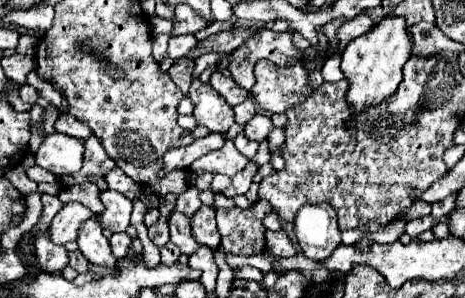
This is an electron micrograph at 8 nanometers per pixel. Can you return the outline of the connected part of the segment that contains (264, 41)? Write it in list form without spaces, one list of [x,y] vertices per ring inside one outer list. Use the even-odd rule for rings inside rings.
[[[260,29],[254,35],[250,35],[242,47],[238,47],[232,53],[228,71],[232,73],[232,79],[240,87],[248,89],[254,85],[252,69],[260,59],[269,60],[278,67],[284,68],[300,63],[302,55],[304,51],[292,43],[292,33]]]

